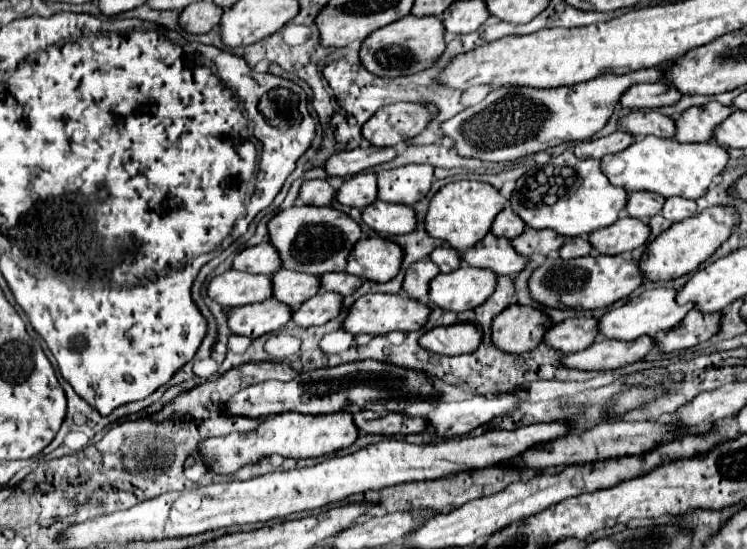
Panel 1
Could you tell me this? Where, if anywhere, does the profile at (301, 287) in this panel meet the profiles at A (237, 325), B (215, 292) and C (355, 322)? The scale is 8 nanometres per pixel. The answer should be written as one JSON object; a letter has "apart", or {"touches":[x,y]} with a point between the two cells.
{"A":{"touches":[283,303]},"B":{"touches":[271,286]},"C":"apart"}

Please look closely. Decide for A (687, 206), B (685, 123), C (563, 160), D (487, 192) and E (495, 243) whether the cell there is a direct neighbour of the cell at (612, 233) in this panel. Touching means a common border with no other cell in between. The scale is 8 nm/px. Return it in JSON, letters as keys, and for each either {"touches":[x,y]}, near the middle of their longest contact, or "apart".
{"A":"apart","B":"apart","C":{"touches":[605,226]},"D":"apart","E":"apart"}

